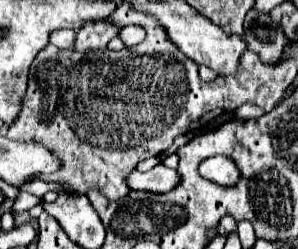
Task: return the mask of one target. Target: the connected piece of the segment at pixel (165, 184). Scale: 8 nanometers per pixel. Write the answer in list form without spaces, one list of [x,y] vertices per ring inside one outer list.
[[[162,162],[156,164],[150,172],[132,172],[130,178],[126,178],[126,184],[134,190],[142,192],[164,192],[174,190],[180,184],[178,172],[166,168]]]

